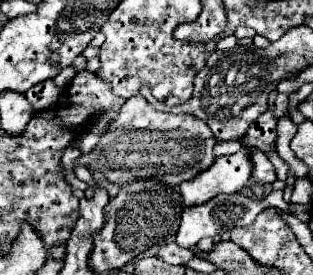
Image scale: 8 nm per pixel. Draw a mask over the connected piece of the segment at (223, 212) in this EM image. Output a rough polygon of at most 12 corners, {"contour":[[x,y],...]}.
{"contour":[[216,195],[182,211],[176,245],[252,225],[268,199]]}

